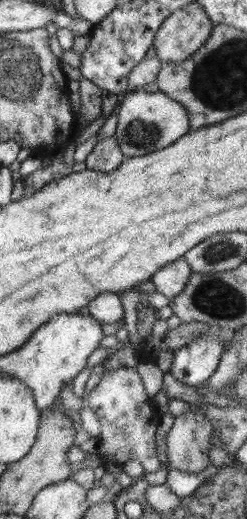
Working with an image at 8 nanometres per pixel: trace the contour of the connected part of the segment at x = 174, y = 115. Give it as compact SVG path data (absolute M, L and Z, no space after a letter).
M141 90L127 91L120 96L117 105L118 124L114 136L117 143L127 157L139 157L157 152L179 139L190 129L187 110L165 93L147 92Z

